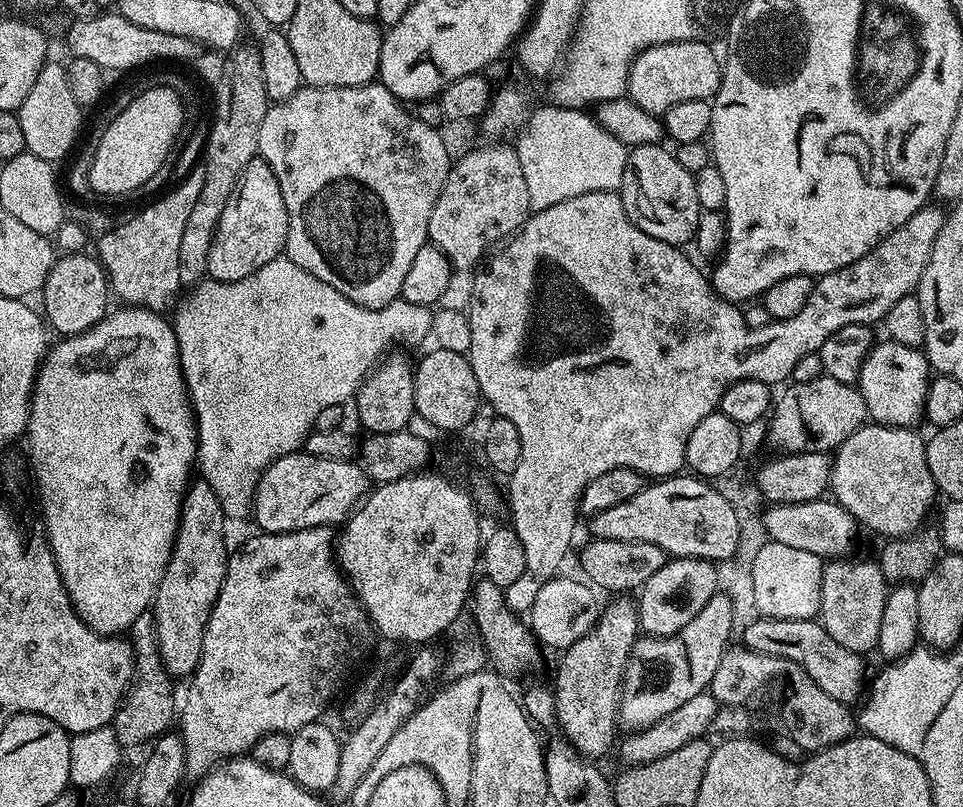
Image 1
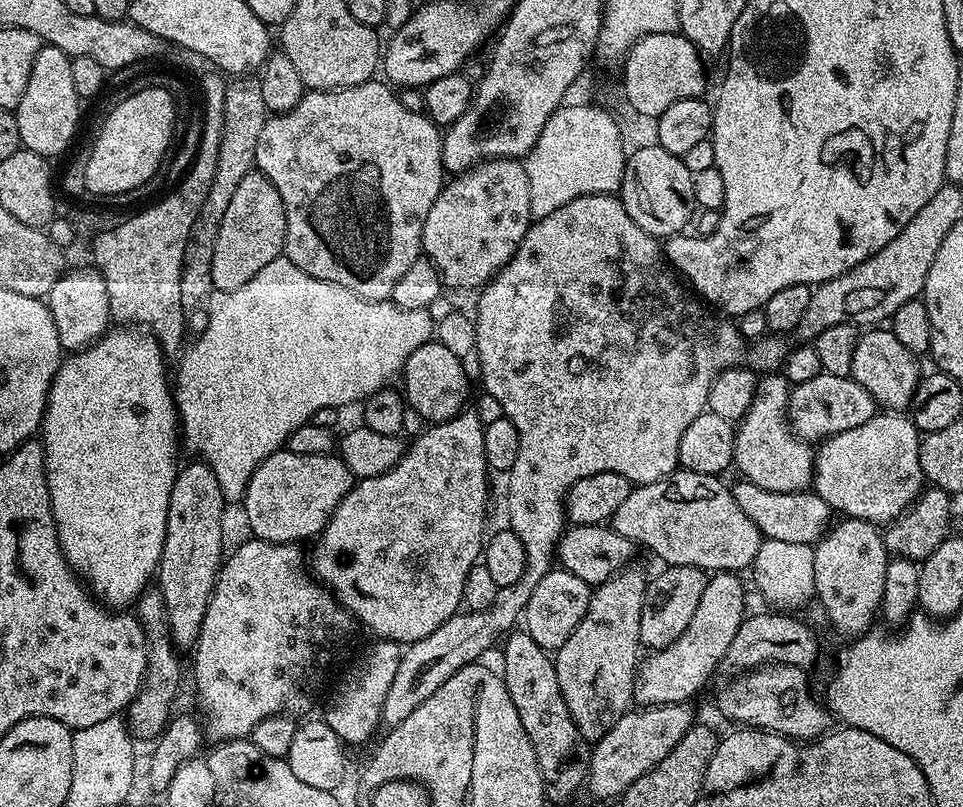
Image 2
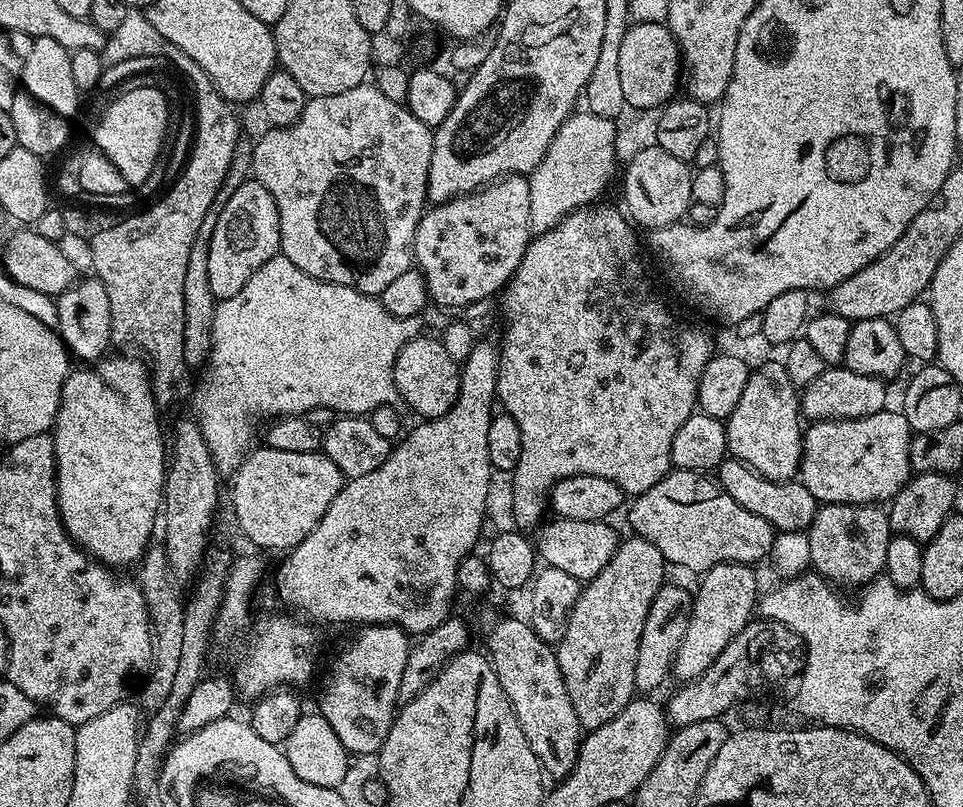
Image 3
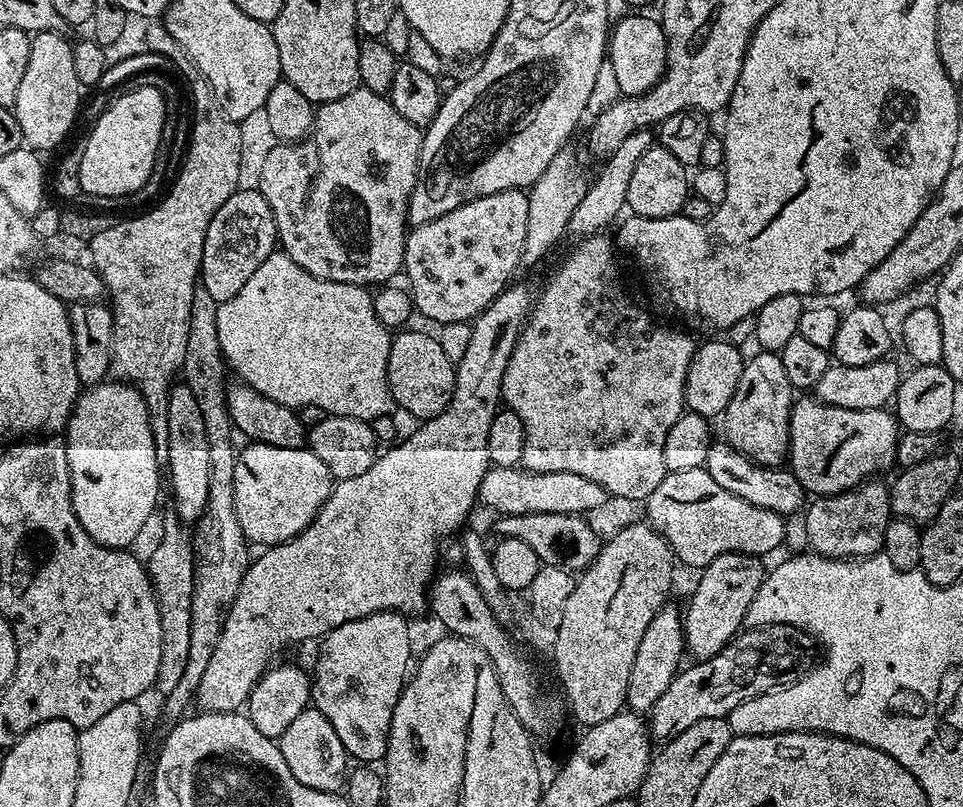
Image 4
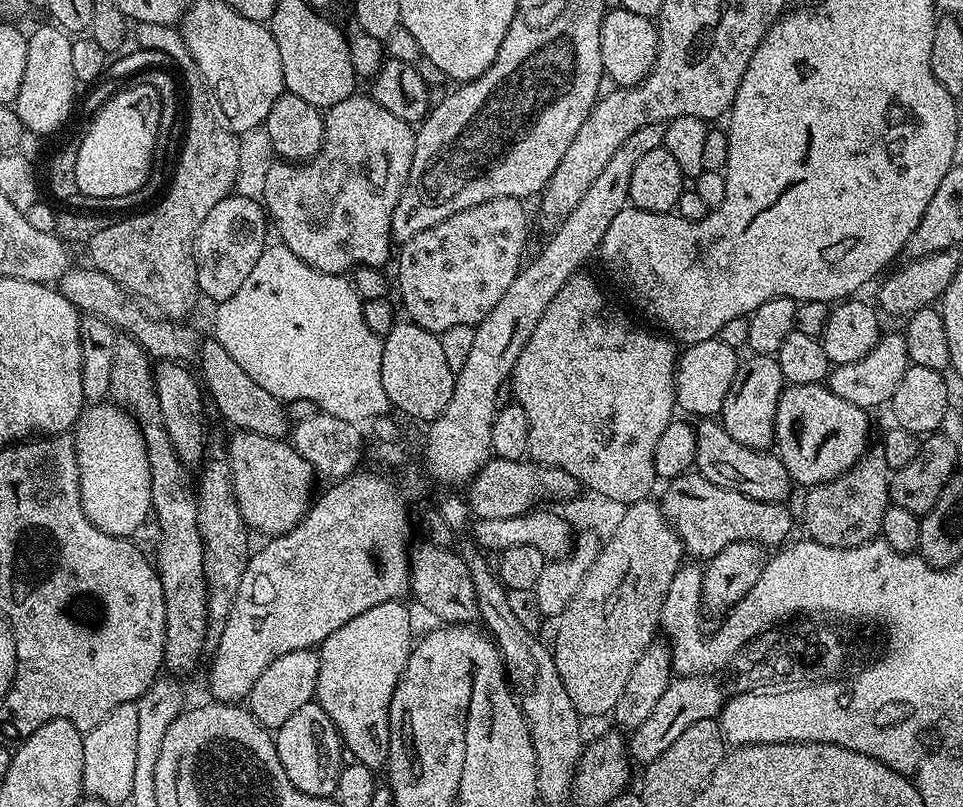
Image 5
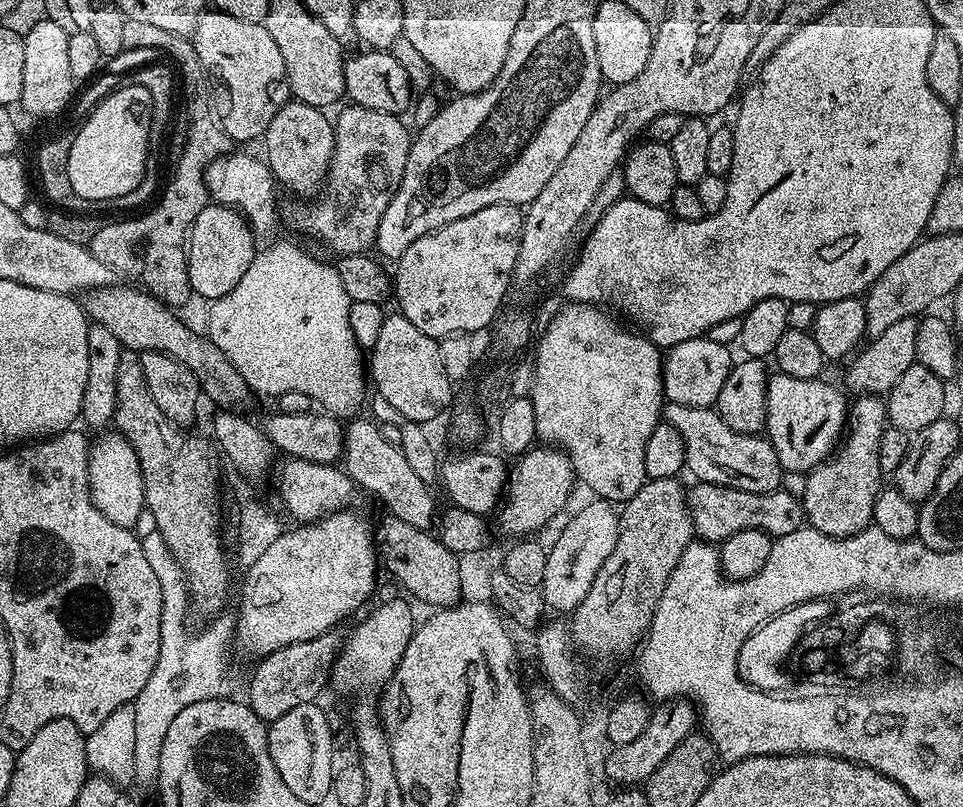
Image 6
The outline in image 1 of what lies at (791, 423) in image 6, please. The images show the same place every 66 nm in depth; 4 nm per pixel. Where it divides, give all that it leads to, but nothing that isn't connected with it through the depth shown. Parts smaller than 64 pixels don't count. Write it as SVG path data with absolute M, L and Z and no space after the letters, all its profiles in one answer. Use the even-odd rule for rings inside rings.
M875 422L865 423L850 438L846 438L835 449L828 470L828 487L831 499L841 504L856 519L861 529L869 528L877 532L880 538L909 536L925 523L932 503L938 500L936 483L930 474L930 466L926 466L926 440L916 433L915 427L895 428Z

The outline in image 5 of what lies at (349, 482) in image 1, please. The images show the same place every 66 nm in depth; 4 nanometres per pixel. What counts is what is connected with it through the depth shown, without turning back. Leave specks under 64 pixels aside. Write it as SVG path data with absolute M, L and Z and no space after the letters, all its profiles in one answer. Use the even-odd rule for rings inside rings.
M233 431L227 437L228 457L230 458L230 470L232 471L232 489L238 498L238 510L242 514L245 525L253 533L265 532L265 537L280 536L288 532L308 512L314 500L312 492L312 479L314 473L310 462L298 454L287 439L275 440L266 438L266 434L254 434L253 432Z

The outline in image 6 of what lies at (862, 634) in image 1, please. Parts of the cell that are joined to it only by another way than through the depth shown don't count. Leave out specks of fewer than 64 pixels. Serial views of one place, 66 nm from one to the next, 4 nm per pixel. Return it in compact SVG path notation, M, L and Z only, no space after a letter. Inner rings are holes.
M860 394L851 401L846 431L836 451L808 473L802 503L811 527L827 536L852 536L872 524L874 502L882 487L878 446L887 427L888 405L881 397Z

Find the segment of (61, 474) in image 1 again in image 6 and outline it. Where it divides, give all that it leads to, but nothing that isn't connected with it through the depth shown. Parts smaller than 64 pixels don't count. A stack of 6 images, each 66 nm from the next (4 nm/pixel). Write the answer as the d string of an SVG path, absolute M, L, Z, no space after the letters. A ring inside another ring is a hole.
M115 430L108 431L100 434L105 436L93 439L88 450L90 494L96 509L110 522L123 528L132 528L139 522L140 515L143 517L146 512L142 470L138 454L134 454L134 446L130 446L128 439Z

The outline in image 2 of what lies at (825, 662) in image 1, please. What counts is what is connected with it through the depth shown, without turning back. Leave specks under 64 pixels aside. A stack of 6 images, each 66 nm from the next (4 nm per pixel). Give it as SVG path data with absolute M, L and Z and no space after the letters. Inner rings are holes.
M765 610L745 615L742 626L738 626L738 634L734 634L734 642L730 642L730 650L726 650L722 664L732 674L743 674L771 663L789 664L808 670L819 652L820 644L816 641L815 634L796 614Z

